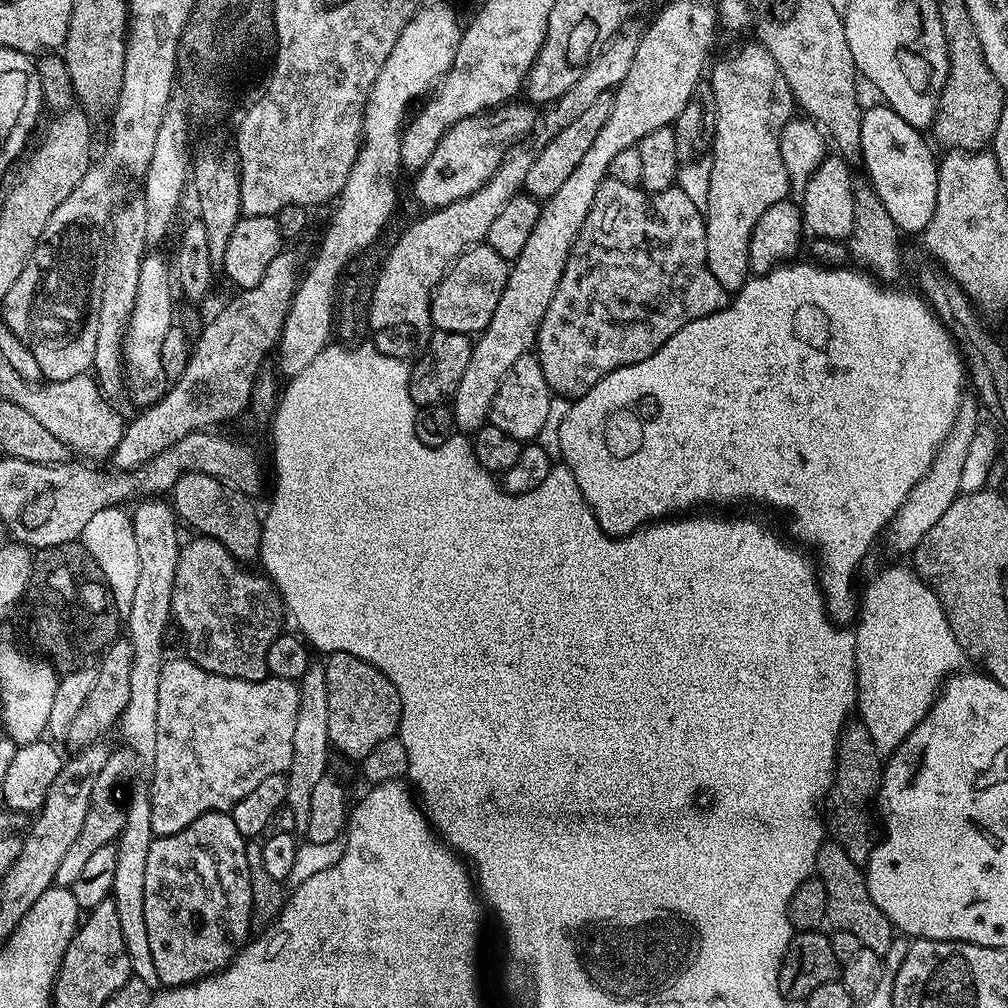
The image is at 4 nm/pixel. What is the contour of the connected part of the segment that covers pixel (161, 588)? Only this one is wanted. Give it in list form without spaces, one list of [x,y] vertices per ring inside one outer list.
[[[148,498],[136,508],[136,512],[131,513],[132,525],[134,526],[134,542],[138,542],[138,587],[134,590],[134,602],[130,606],[130,614],[126,618],[126,638],[132,647],[132,665],[130,666],[130,700],[126,702],[124,713],[120,715],[118,723],[118,733],[122,739],[123,747],[128,749],[129,755],[132,756],[132,767],[126,776],[126,784],[128,788],[128,800],[126,796],[126,807],[124,808],[124,828],[120,832],[119,840],[115,841],[114,847],[116,849],[116,865],[114,866],[114,882],[112,883],[112,899],[116,901],[118,917],[122,926],[122,937],[125,939],[125,950],[129,954],[130,966],[132,967],[131,975],[137,980],[146,982],[149,990],[156,990],[161,987],[160,979],[158,978],[158,970],[154,966],[154,954],[150,954],[150,938],[146,934],[146,910],[144,909],[144,891],[146,890],[146,854],[150,854],[152,849],[152,841],[154,839],[152,834],[152,815],[150,814],[150,806],[152,805],[152,793],[150,785],[152,783],[152,767],[154,766],[154,758],[156,757],[156,747],[158,746],[158,722],[156,721],[156,714],[158,712],[158,674],[160,673],[160,666],[165,659],[164,653],[164,631],[168,628],[168,620],[170,624],[170,617],[172,616],[172,591],[174,590],[174,570],[178,566],[178,558],[180,557],[180,550],[182,547],[182,539],[176,533],[176,524],[178,525],[178,517],[171,505],[160,498]]]

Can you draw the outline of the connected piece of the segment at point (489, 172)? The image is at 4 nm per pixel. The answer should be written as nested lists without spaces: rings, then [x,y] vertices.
[[[512,104],[509,108],[498,109],[497,112],[468,114],[457,119],[460,120],[457,124],[456,121],[449,123],[434,154],[430,154],[417,175],[420,177],[416,180],[416,200],[424,210],[445,208],[447,204],[474,194],[501,171],[504,147],[522,139],[536,124],[537,109],[524,104]]]

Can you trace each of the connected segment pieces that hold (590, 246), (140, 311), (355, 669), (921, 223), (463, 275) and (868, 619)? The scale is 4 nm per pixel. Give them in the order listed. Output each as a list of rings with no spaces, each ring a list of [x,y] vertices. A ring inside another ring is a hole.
[[[611,178],[604,181],[566,258],[558,290],[536,335],[534,355],[557,397],[586,394],[606,374],[650,358],[688,321],[706,318],[728,305],[730,294],[710,274],[706,262],[704,217],[682,191],[651,193]]]
[[[160,254],[145,255],[141,262],[137,297],[123,336],[123,371],[126,373],[126,392],[138,406],[159,402],[168,391],[170,382],[162,370],[162,341],[174,326],[172,320],[172,288],[168,285],[168,268]]]
[[[333,652],[323,661],[323,666],[330,706],[329,745],[356,762],[363,761],[378,742],[397,735],[400,727],[398,690],[375,666],[354,654]]]
[[[865,107],[863,109],[860,151],[862,153],[862,165],[864,164],[868,170],[867,181],[876,192],[876,196],[881,199],[887,213],[890,214],[901,233],[923,233],[924,227],[928,225],[936,209],[936,199],[938,198],[937,157],[932,157],[932,152],[928,149],[927,142],[924,141],[925,133],[921,129],[910,126],[910,122],[906,122],[906,118],[899,116],[892,108],[879,107]]]
[[[487,242],[463,252],[434,289],[431,323],[436,324],[435,327],[441,332],[483,332],[490,318],[494,318],[494,309],[498,307],[498,298],[502,298],[502,290],[506,290],[509,267],[509,261],[501,258]]]
[[[884,568],[868,585],[863,585],[862,595],[858,600],[858,619],[854,624],[854,635],[856,637],[856,703],[858,705],[859,723],[869,728],[877,728],[878,732],[878,748],[881,753],[890,754],[900,743],[902,743],[909,734],[918,726],[918,722],[922,722],[922,718],[926,718],[926,714],[930,711],[936,702],[936,697],[949,676],[959,673],[966,664],[966,653],[961,648],[960,643],[954,638],[954,630],[950,630],[950,622],[946,618],[946,614],[942,610],[942,602],[938,602],[938,598],[934,594],[934,590],[930,590],[927,584],[915,570],[908,568]]]

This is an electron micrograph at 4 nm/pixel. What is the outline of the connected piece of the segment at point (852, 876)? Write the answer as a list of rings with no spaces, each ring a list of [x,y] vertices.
[[[826,842],[816,855],[815,875],[826,886],[828,895],[827,923],[833,929],[849,932],[858,938],[861,948],[869,948],[881,954],[887,954],[894,939],[891,922],[878,910],[874,898],[870,898],[870,890],[861,865],[850,858],[847,849],[835,842]]]

